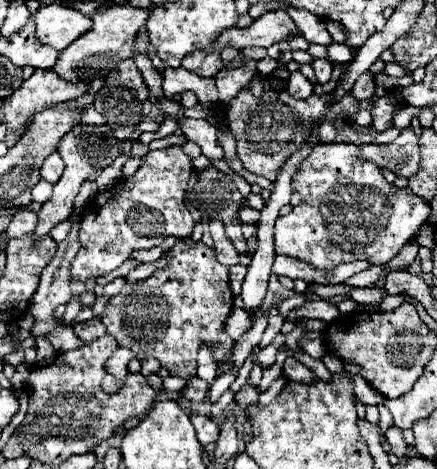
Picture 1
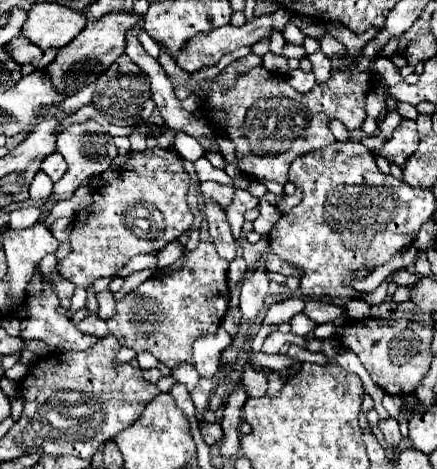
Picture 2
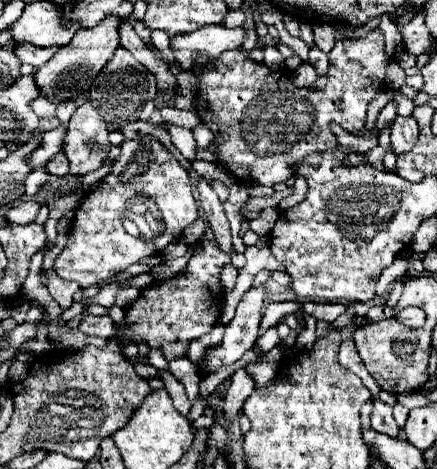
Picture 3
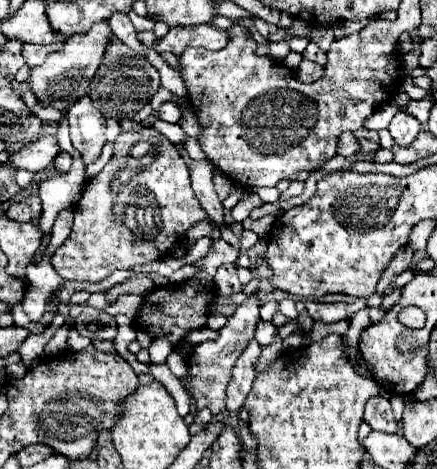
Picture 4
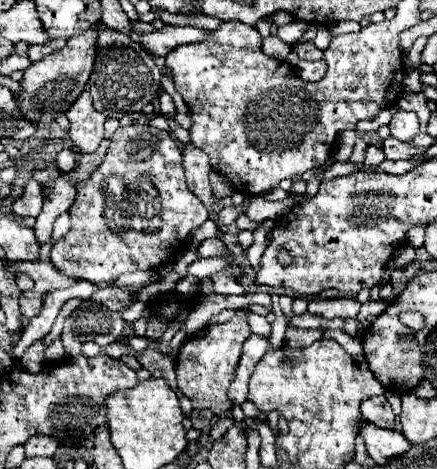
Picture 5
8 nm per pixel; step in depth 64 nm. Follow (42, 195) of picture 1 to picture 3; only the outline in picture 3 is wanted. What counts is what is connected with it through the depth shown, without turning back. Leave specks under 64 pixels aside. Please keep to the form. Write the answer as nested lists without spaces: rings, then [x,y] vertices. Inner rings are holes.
[[[36,168],[26,180],[26,194],[36,196],[46,186],[48,186],[48,172],[44,168]]]

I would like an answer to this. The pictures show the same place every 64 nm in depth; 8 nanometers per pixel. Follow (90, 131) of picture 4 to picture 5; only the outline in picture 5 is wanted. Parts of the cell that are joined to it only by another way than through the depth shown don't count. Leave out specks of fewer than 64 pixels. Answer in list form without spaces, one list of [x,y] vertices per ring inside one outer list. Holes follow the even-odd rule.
[[[88,92],[80,94],[80,98],[72,104],[72,108],[66,112],[66,116],[70,122],[68,134],[74,142],[74,146],[84,154],[96,152],[96,148],[104,140],[106,116],[96,112]]]

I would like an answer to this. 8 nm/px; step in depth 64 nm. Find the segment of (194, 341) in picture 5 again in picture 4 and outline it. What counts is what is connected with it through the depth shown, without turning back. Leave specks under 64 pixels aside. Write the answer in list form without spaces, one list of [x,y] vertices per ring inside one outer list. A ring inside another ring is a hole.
[[[250,296],[246,302],[242,302],[236,310],[236,314],[226,322],[226,326],[218,332],[216,340],[208,340],[204,344],[198,344],[194,352],[188,356],[188,368],[190,368],[190,382],[186,382],[186,390],[194,394],[196,408],[210,408],[214,414],[226,410],[224,404],[224,392],[232,374],[232,368],[236,360],[240,358],[240,352],[250,344],[256,332],[256,324],[260,320],[260,300],[258,296]]]

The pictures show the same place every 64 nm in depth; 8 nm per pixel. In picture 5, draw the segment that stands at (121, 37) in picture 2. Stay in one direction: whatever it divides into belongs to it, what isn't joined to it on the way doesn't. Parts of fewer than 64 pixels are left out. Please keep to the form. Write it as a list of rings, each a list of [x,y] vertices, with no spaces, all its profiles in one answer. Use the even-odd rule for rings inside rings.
[[[92,26],[84,34],[68,38],[62,50],[56,50],[46,58],[42,58],[40,62],[34,62],[28,70],[24,70],[24,78],[20,82],[24,90],[16,94],[22,114],[38,126],[52,124],[54,116],[58,112],[68,112],[68,108],[76,102],[80,92],[86,90],[94,60],[96,60],[96,26]]]

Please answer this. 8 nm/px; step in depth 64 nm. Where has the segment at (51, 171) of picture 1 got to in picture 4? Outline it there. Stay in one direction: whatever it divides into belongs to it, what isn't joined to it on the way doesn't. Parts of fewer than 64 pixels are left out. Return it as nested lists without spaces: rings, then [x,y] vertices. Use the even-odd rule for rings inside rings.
[[[60,152],[60,154],[54,158],[54,168],[56,168],[56,172],[64,174],[64,172],[70,170],[70,166],[72,166],[72,156],[70,156],[70,154]]]

